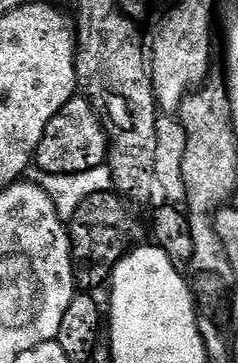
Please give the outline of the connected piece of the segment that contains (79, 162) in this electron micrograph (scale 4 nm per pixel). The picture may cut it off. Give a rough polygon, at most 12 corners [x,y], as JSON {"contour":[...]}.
{"contour":[[85,96],[44,127],[33,164],[54,179],[106,165],[106,128]]}

